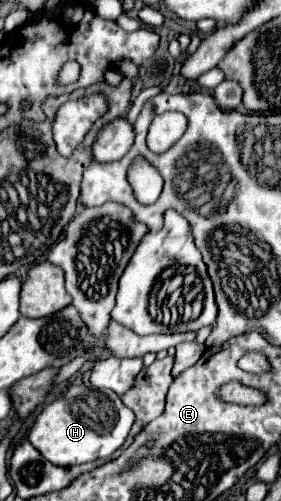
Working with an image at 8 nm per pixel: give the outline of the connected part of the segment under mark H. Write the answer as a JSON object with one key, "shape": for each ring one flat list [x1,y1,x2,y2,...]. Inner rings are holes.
{"shape":[[70,386,68,394,52,400,34,420,28,440,32,446,56,466,74,466,108,458,126,440,134,422,134,412,126,408,120,396,106,388]]}

